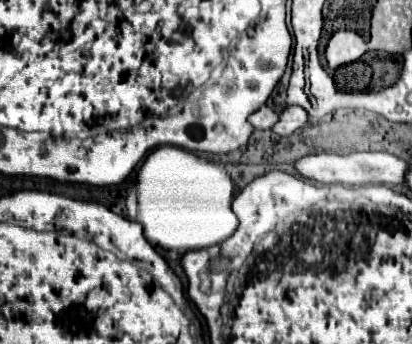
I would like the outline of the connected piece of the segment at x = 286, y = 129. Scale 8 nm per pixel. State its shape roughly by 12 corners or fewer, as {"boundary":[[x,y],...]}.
{"boundary":[[293,105],[281,113],[273,131],[291,135],[307,123],[307,111]]}

